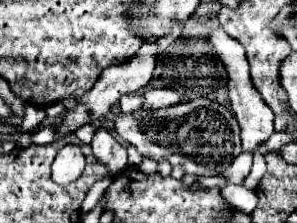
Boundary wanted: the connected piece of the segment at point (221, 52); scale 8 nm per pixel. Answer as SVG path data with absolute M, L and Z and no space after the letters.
M222 28L212 30L210 42L216 48L216 60L228 70L228 92L232 102L232 112L240 124L240 138L242 138L242 152L254 152L260 144L264 144L274 134L274 114L262 102L260 94L254 92L254 84L250 80L250 68L246 60L246 52L238 40L232 40Z

